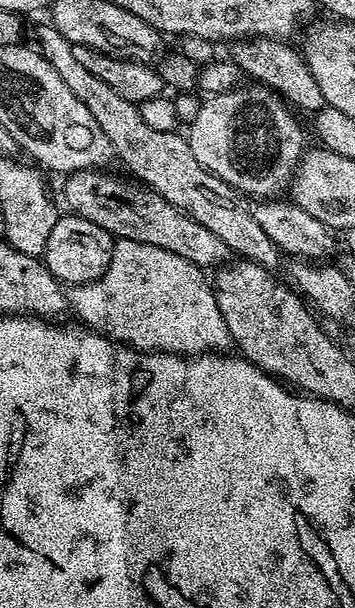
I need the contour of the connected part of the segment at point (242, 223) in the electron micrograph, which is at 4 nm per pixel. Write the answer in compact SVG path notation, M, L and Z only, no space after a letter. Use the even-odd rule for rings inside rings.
M45 25L37 33L41 43L39 50L43 57L50 62L51 66L57 70L58 75L69 86L69 91L77 97L88 108L93 119L97 120L97 125L101 131L105 132L105 137L109 139L114 156L123 161L124 165L132 172L130 173L137 181L154 190L169 203L185 214L189 214L201 226L222 239L232 252L237 251L238 256L246 260L253 260L267 268L276 268L276 264L281 258L280 250L271 242L267 234L264 233L260 225L255 222L255 217L251 213L250 202L230 184L221 178L212 175L210 171L197 162L197 157L193 153L190 140L177 131L154 131L153 127L146 125L145 119L141 118L141 113L136 102L131 102L120 95L119 92L109 87L104 80L98 79L91 71L86 70L75 55L74 46L52 25Z

